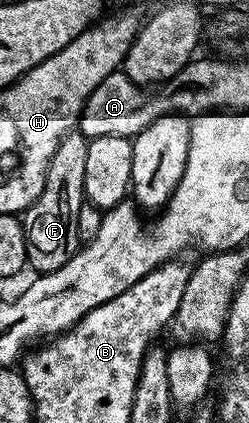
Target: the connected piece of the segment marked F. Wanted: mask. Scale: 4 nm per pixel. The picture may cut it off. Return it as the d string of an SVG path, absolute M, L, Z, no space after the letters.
M77 129L68 131L49 161L41 197L37 197L35 204L22 212L23 232L27 238L27 262L32 272L61 269L61 265L69 262L81 246L77 233L77 213L85 202L83 186L88 142Z

